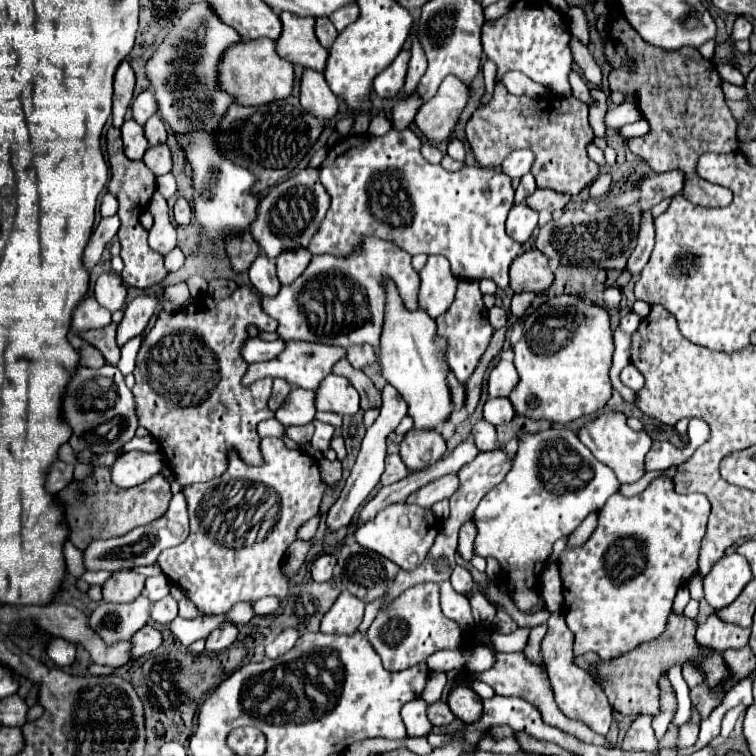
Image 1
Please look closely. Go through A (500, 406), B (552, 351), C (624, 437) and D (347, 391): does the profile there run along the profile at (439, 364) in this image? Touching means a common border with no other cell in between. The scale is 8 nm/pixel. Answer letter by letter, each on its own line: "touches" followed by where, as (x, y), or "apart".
A: apart
B: apart
C: apart
D: apart

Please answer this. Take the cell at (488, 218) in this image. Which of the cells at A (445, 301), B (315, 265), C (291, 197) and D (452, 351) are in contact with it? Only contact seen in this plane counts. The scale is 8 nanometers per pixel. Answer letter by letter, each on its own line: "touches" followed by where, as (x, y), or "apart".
A: touches (448, 261)
B: touches (359, 241)
C: touches (326, 210)
D: touches (468, 279)

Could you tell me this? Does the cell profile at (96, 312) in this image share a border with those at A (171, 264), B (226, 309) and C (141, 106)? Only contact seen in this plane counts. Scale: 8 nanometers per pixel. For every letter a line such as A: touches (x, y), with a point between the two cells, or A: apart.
A: apart
B: apart
C: apart

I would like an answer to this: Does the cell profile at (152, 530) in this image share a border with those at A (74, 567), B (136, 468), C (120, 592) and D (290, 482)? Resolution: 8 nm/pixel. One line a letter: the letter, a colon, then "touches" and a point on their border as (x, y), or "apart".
A: touches (83, 560)
B: apart
C: touches (121, 569)
D: touches (189, 527)

